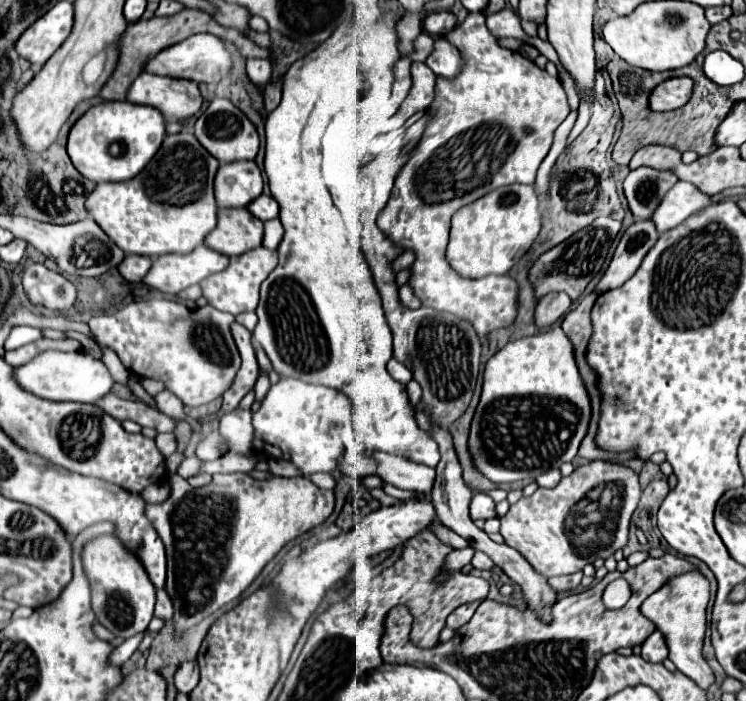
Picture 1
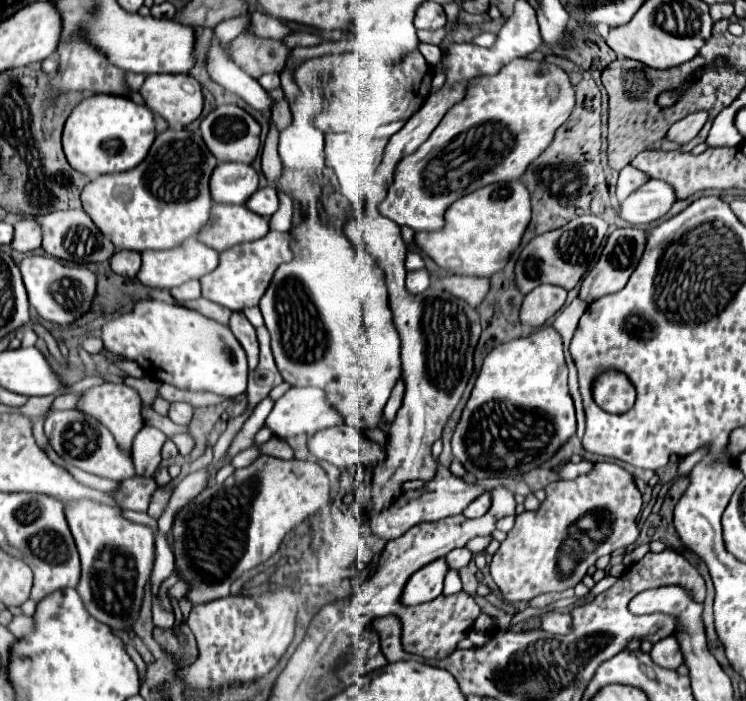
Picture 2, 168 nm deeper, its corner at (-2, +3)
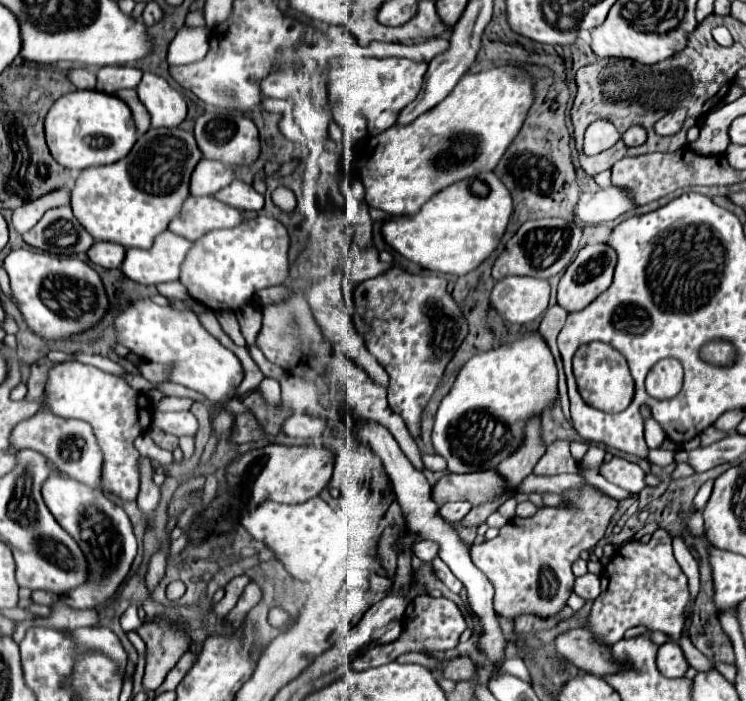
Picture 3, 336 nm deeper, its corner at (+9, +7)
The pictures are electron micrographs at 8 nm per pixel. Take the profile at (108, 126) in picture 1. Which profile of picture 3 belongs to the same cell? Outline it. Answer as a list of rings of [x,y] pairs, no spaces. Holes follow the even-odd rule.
[[[75,90],[61,96],[45,118],[45,138],[53,158],[71,170],[119,162],[137,142],[137,128],[129,106],[111,94],[97,90]]]

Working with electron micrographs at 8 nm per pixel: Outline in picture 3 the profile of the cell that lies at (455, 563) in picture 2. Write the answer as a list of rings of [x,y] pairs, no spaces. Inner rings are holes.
[[[423,540],[415,546],[413,554],[425,562],[433,562],[437,556],[439,556],[439,544],[433,542],[433,540]]]

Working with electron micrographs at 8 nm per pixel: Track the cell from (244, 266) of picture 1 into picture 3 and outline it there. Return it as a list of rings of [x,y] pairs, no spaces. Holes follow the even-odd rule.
[[[257,216],[237,228],[213,230],[193,242],[181,266],[181,282],[189,294],[211,310],[239,310],[261,288],[279,286],[289,276],[289,236],[283,224],[273,218]]]

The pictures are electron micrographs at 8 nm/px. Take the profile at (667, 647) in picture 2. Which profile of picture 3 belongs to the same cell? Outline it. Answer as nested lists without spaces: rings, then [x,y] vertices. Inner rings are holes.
[[[665,642],[659,646],[657,650],[657,668],[663,676],[667,678],[677,678],[677,676],[683,676],[685,670],[687,670],[687,662],[683,658],[683,652],[679,648],[677,642]]]

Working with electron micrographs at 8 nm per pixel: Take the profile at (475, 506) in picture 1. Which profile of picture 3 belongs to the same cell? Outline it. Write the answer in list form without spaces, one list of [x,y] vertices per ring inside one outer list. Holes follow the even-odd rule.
[[[463,500],[463,502],[453,502],[453,504],[449,504],[449,506],[443,506],[443,508],[439,510],[439,514],[441,514],[445,520],[457,522],[457,520],[461,520],[469,510],[471,510],[469,502]]]

